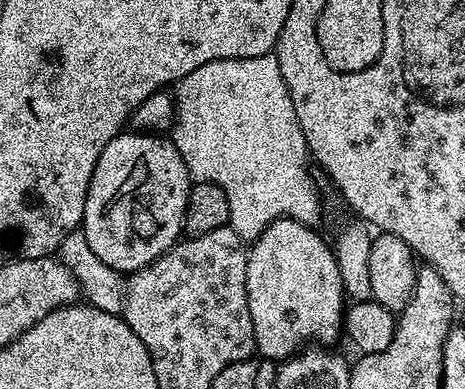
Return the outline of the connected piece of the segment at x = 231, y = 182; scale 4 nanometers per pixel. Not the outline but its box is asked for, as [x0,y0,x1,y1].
[169,53,323,244]

